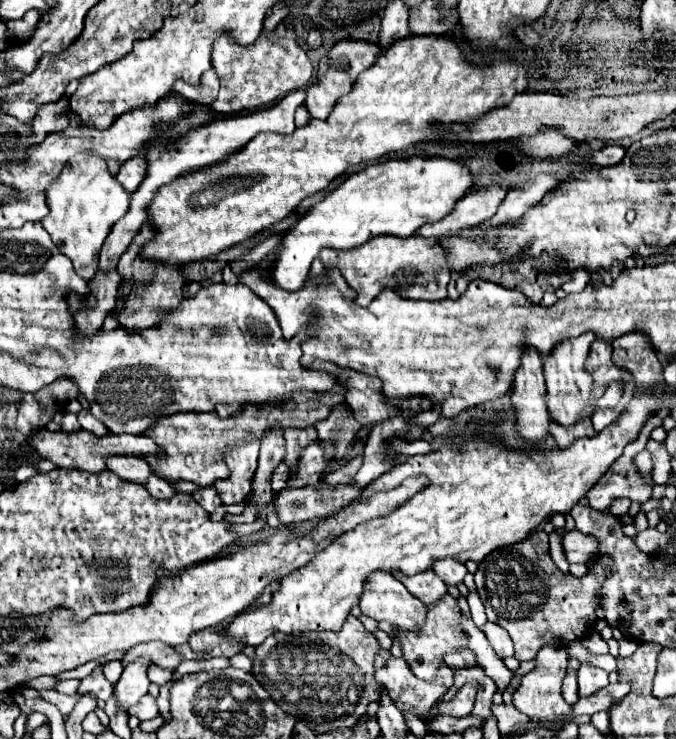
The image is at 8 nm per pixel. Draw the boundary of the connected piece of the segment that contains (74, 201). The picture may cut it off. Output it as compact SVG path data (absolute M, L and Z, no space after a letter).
M79 155L79 159L63 169L63 173L47 185L49 215L41 221L63 255L73 261L75 273L91 281L97 273L99 251L115 221L127 213L129 193L109 175L107 165L97 155Z

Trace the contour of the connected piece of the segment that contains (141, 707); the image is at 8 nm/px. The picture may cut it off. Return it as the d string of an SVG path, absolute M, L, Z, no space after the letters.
M143 695L143 699L139 699L139 703L129 707L129 715L139 717L141 721L153 719L153 717L159 715L159 707L157 707L157 703L155 703L155 699L151 695Z

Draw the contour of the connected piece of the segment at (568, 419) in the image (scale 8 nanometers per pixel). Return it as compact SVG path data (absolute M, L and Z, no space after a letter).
M583 333L575 339L565 339L557 343L551 355L543 361L545 381L547 381L547 407L553 421L563 427L571 427L575 421L583 417L591 417L591 375L585 371L585 359L589 355L589 347L595 341L593 333Z

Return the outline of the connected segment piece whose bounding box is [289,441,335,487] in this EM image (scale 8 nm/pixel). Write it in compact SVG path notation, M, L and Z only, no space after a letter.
M311 443L303 449L303 455L299 459L299 473L297 479L289 481L289 487L305 487L315 485L323 477L323 471L329 467L329 459L333 457L333 445L331 443Z

